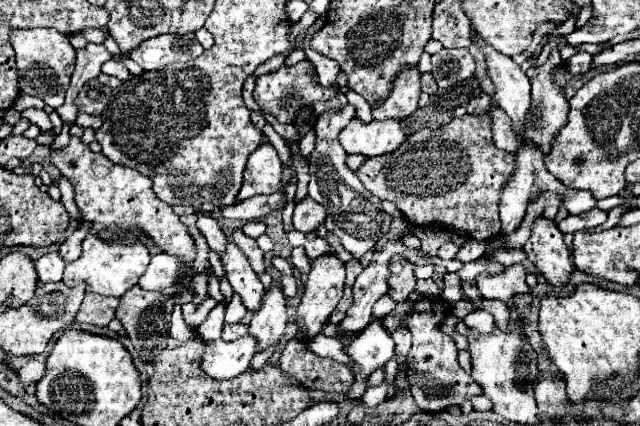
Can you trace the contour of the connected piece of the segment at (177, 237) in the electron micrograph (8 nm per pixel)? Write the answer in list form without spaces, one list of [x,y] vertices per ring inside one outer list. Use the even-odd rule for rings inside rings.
[[[71,136],[65,148],[51,150],[49,156],[53,166],[59,168],[61,176],[65,176],[73,184],[75,204],[83,220],[93,222],[91,234],[97,234],[103,228],[121,228],[123,232],[127,228],[139,228],[163,252],[175,254],[185,262],[185,266],[191,266],[191,262],[195,260],[195,246],[187,232],[187,226],[179,220],[177,214],[173,214],[173,208],[167,202],[161,202],[153,194],[149,178],[145,178],[133,168],[113,164],[103,154],[91,152],[91,148],[83,144],[83,140],[77,136]]]

